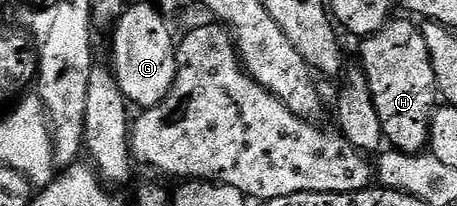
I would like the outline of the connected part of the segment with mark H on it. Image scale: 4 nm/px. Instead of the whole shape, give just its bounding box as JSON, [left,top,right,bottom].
[358,19,438,154]

